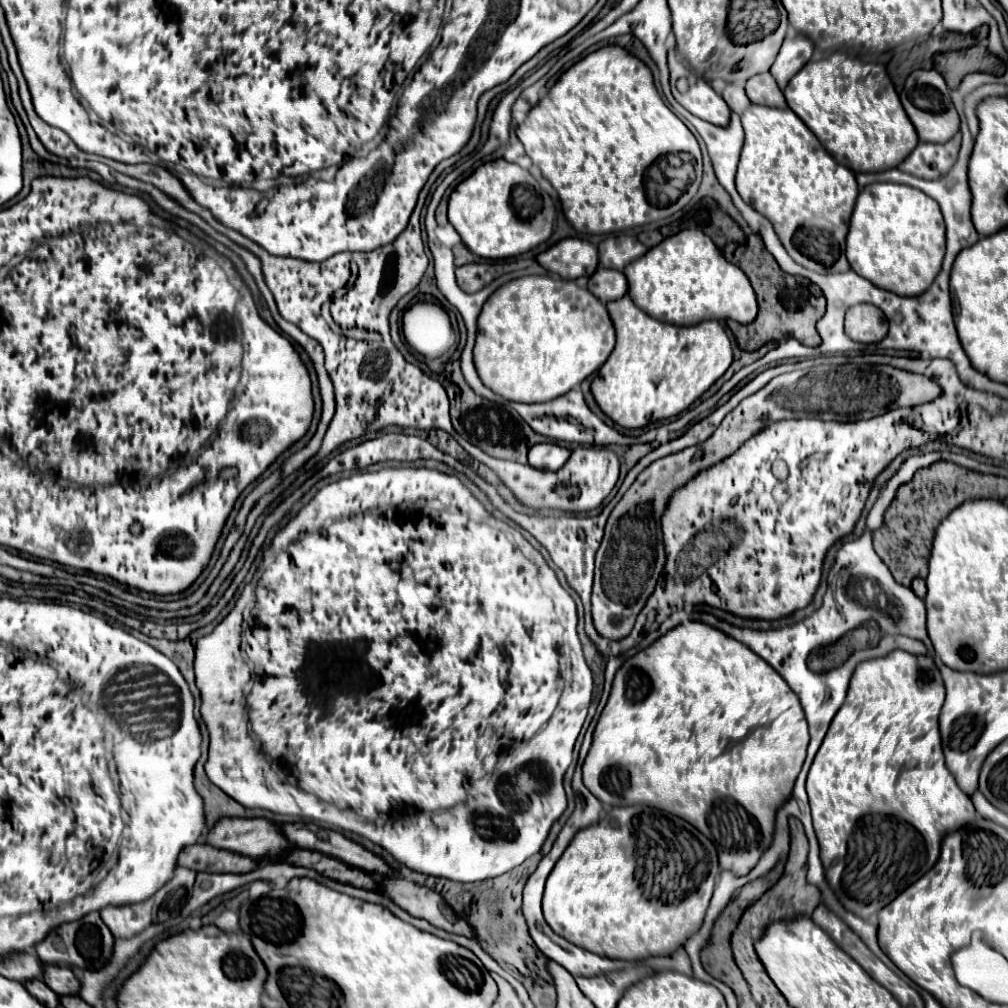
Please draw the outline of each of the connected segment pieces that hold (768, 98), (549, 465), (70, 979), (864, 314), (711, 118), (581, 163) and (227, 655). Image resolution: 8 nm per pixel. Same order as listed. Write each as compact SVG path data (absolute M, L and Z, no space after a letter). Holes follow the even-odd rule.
M770 72L756 74L746 82L746 96L752 104L764 104L764 106L776 106L786 108L786 100L782 96L782 90L778 88L776 80Z
M544 442L530 448L528 464L538 470L560 470L566 460L570 458L570 450L556 444L556 442Z
M44 964L48 968L48 976L44 976L44 982L60 996L78 996L82 982L80 978L70 970L70 968L52 968L48 964Z
M858 304L846 312L846 334L856 342L880 342L888 332L886 316L872 304Z
M674 54L668 56L668 64L670 64L670 82L672 82L672 94L674 98L694 116L716 124L716 126L726 126L730 122L730 108L726 106L726 102L722 100L720 94L716 94L708 82L704 82L702 78L698 78L696 74L692 74L688 68L684 68ZM678 78L686 78L688 80L688 90L680 92L676 88L676 80Z
M620 46L600 48L570 66L528 112L526 120L516 128L516 136L542 176L558 192L570 224L582 234L610 234L652 222L652 204L644 204L646 196L644 188L640 188L644 172L666 154L686 152L692 158L702 158L692 132L660 98L648 66Z
M382 468L378 472L358 472L320 488L316 496L282 530L276 532L270 546L263 550L259 570L245 586L254 588L254 593L246 589L248 592L243 592L238 598L230 614L210 634L198 638L196 642L194 672L196 686L202 694L200 712L206 726L210 724L210 752L206 762L208 778L238 804L256 810L264 808L276 814L276 818L271 820L275 823L302 821L327 830L356 833L388 850L408 868L430 876L454 882L478 882L496 878L526 862L542 850L552 824L568 806L562 778L573 760L574 745L592 701L592 671L586 664L576 632L576 602L560 586L554 570L546 564L542 554L532 550L532 544L516 528L494 518L456 476L442 474L440 470ZM430 502L440 502L442 508L432 508ZM504 530L512 530L512 538ZM250 603L254 604L250 620L244 620L244 612L249 611ZM246 660L254 664L254 674L262 682L260 686L252 686L248 696L242 692L246 678L250 678ZM568 666L572 674L564 686ZM254 702L258 702L258 720L254 720L252 732L260 738L260 744L254 742L248 732L246 704ZM523 767L526 780L518 788L514 786L516 782L506 778L514 776ZM470 790L473 790L473 812L456 808L456 804L466 804Z

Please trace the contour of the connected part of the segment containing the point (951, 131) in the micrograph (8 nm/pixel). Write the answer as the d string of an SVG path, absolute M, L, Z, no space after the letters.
M916 70L916 72L912 72L908 76L902 92L900 92L900 102L902 102L910 122L914 124L920 140L924 140L924 142L950 140L960 128L958 114L956 114L956 110L950 102L950 96L948 96L948 86L936 70Z

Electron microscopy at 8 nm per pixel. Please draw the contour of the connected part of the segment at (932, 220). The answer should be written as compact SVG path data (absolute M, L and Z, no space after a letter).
M874 182L860 190L846 236L846 258L856 274L898 296L918 296L940 272L944 248L944 220L934 198L892 182Z

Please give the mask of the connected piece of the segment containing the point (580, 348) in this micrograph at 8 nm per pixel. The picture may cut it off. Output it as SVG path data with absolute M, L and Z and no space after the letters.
M557 274L546 275L530 275L510 280L508 284L500 286L484 304L482 312L480 312L480 324L478 324L478 336L476 336L476 346L474 346L474 364L476 370L480 372L480 378L484 380L484 384L488 384L488 388L492 388L496 394L504 396L506 400L516 400L516 402L548 402L554 400L558 396L564 396L566 392L570 392L574 386L578 386L582 380L586 380L592 372L596 372L610 356L610 352L614 350L616 344L616 332L612 326L610 316L606 316L606 304L602 300L598 300L592 292L588 292L586 288L580 288L576 282L572 280L562 280Z

